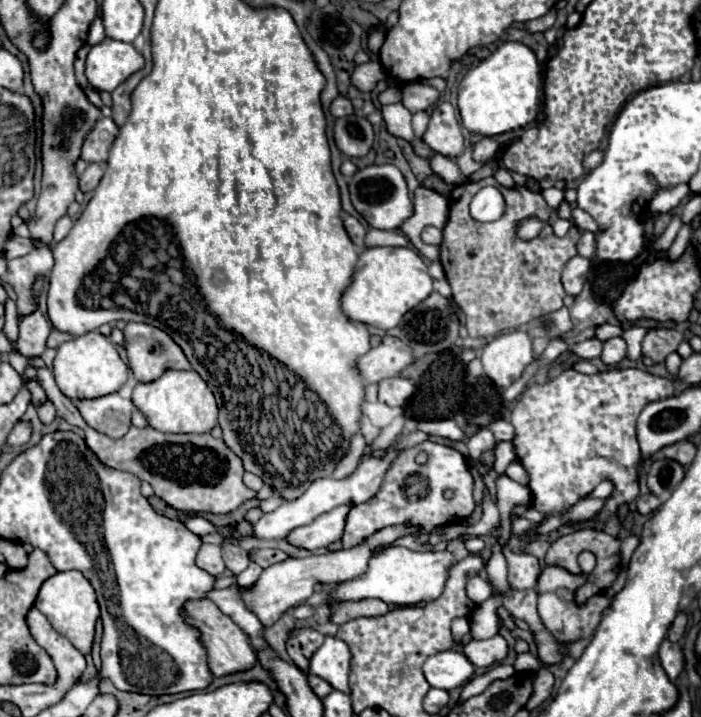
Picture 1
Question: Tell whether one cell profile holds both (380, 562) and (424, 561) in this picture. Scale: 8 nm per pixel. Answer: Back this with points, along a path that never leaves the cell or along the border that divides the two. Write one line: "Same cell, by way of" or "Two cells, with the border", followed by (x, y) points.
Same cell, by way of (402, 565)

